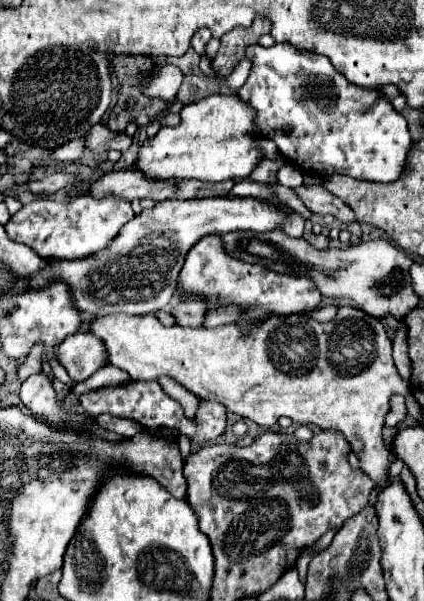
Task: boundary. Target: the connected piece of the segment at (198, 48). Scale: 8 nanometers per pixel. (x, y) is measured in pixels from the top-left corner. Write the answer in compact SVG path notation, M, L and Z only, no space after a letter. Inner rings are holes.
M201 28L201 32L195 32L193 36L193 48L199 56L205 56L205 46L211 40L211 32L207 28Z

